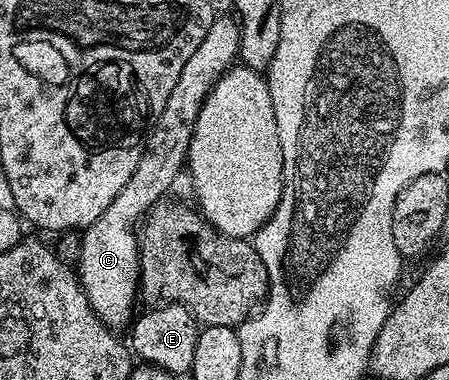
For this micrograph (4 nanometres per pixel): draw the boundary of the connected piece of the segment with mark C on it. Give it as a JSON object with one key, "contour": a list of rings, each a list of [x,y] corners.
{"contour":[[[218,16],[211,23],[203,43],[199,43],[195,55],[183,66],[183,75],[179,75],[179,83],[171,90],[167,107],[163,107],[149,130],[145,149],[139,155],[135,171],[131,171],[131,179],[127,179],[123,191],[115,195],[111,207],[80,234],[81,254],[77,257],[75,272],[98,319],[113,331],[124,330],[135,317],[133,300],[136,302],[139,297],[139,226],[149,210],[168,194],[165,192],[176,183],[177,176],[180,173],[182,176],[199,111],[213,90],[213,84],[238,60],[240,33],[241,27],[232,16]]]}

